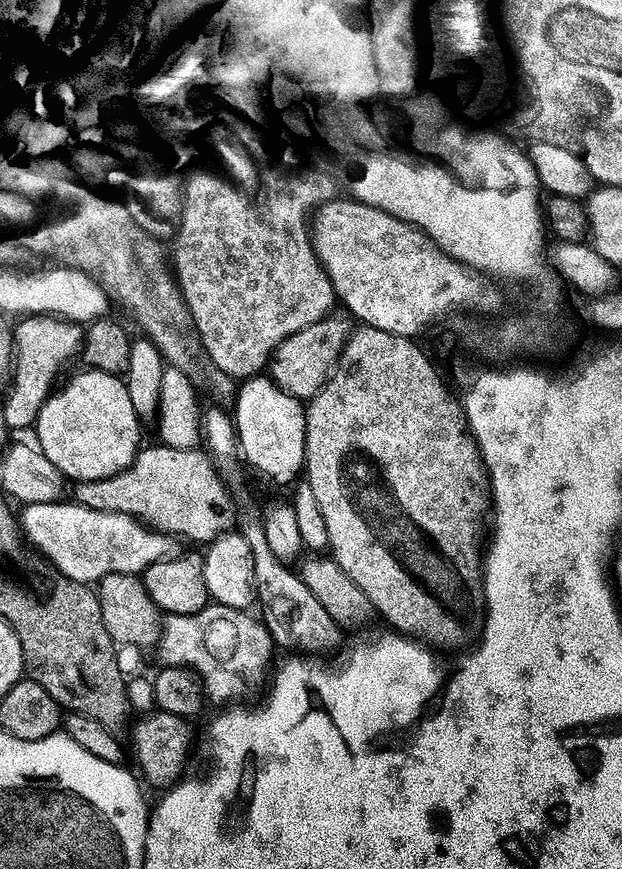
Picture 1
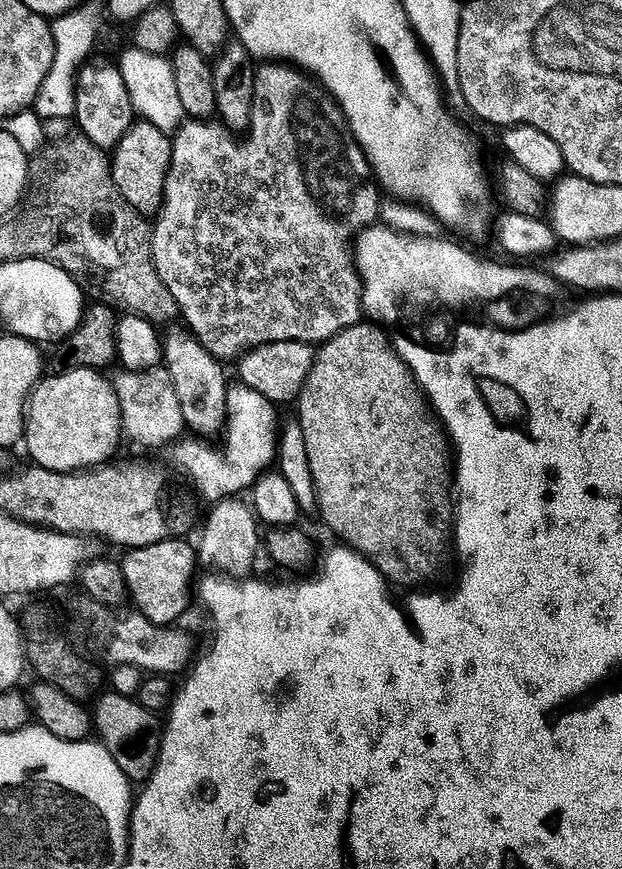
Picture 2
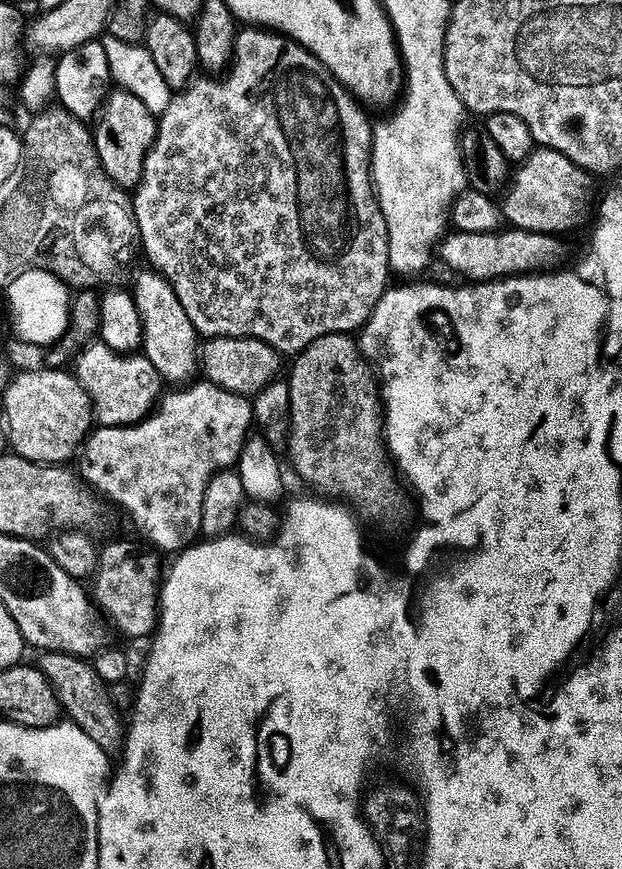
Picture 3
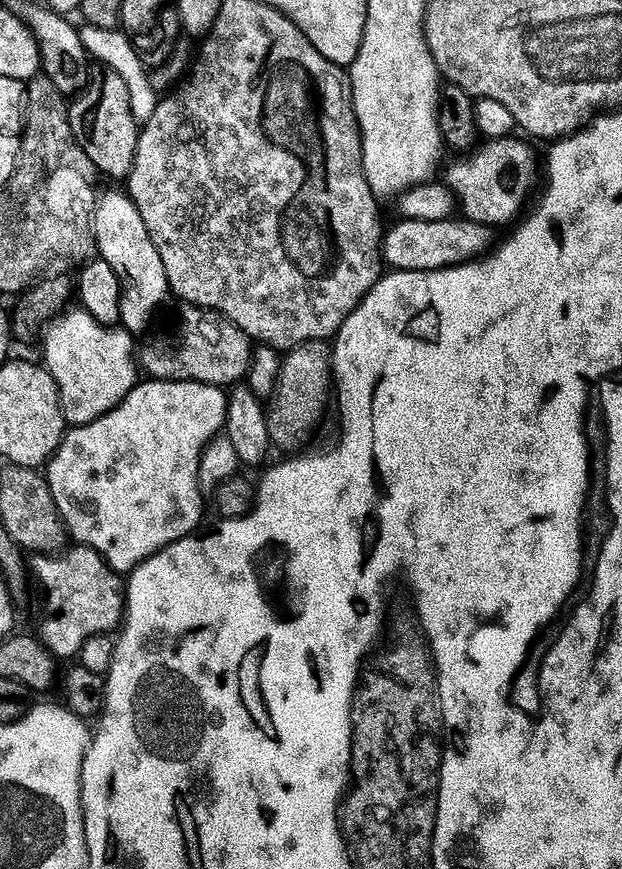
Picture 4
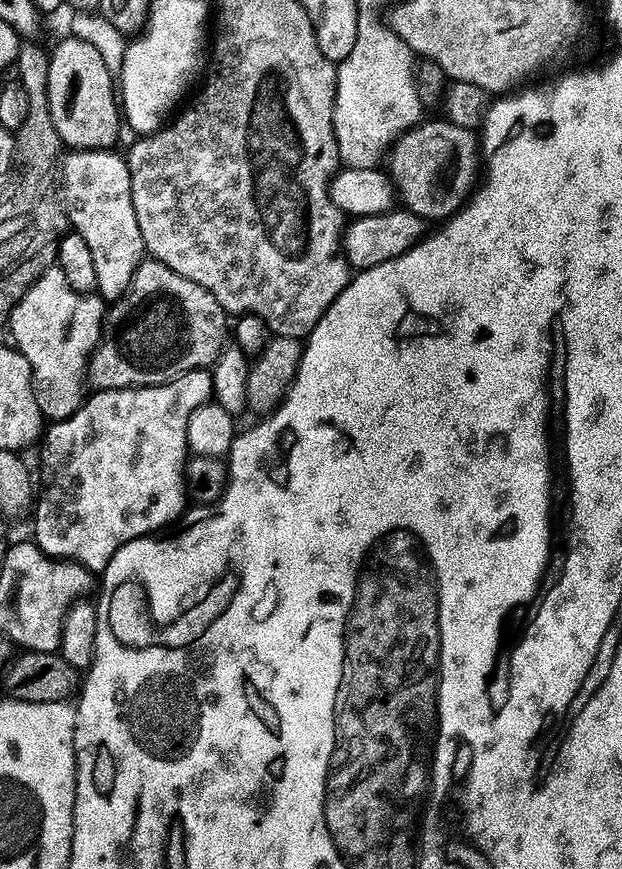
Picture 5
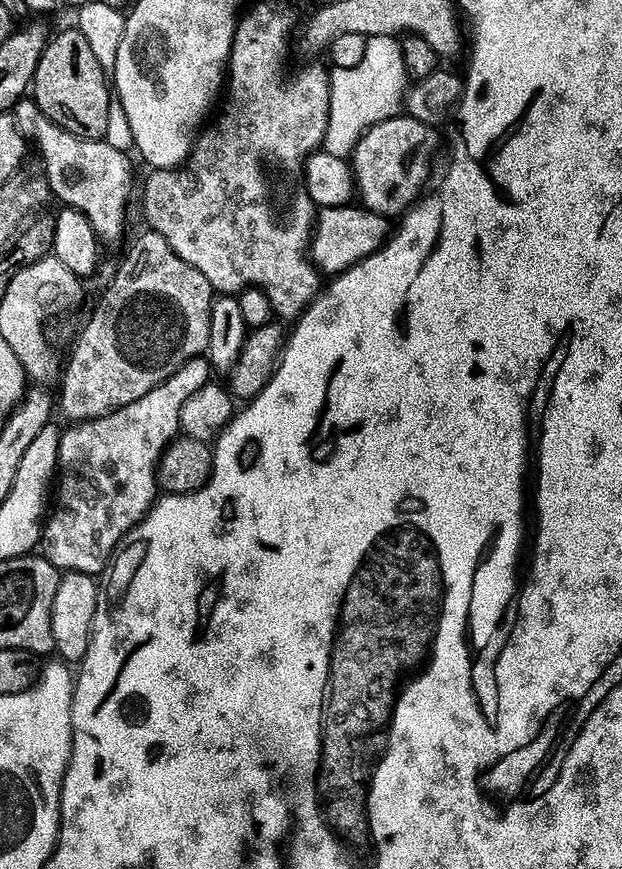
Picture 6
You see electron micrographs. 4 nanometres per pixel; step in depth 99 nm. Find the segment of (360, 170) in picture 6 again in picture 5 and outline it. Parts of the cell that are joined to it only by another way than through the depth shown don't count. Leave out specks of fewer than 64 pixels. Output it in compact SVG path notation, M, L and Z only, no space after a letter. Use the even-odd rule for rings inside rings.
M447 118L439 119L425 119L405 132L395 141L386 160L387 175L398 189L399 195L404 195L403 207L429 221L436 220L435 222L447 220L464 207L474 191L482 168L477 133L473 129L451 124Z

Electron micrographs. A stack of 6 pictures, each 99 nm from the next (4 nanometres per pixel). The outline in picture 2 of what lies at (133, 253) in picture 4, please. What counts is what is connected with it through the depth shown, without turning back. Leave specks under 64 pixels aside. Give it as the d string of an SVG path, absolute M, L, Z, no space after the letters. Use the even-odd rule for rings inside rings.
M183 327L162 336L162 366L169 372L170 382L180 407L180 419L185 429L200 438L212 438L224 426L224 406L228 384L224 380L224 368L219 359L211 356L196 341L195 336Z

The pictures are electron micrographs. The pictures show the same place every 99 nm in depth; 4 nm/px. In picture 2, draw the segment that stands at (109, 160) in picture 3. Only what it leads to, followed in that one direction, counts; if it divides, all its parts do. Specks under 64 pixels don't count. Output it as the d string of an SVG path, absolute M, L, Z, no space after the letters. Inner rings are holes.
M139 118L131 121L128 129L111 149L110 167L114 186L118 186L122 198L126 198L126 202L130 202L130 206L134 206L134 210L138 210L145 218L155 217L164 200L164 182L170 164L171 149L169 133L163 132L149 120Z

